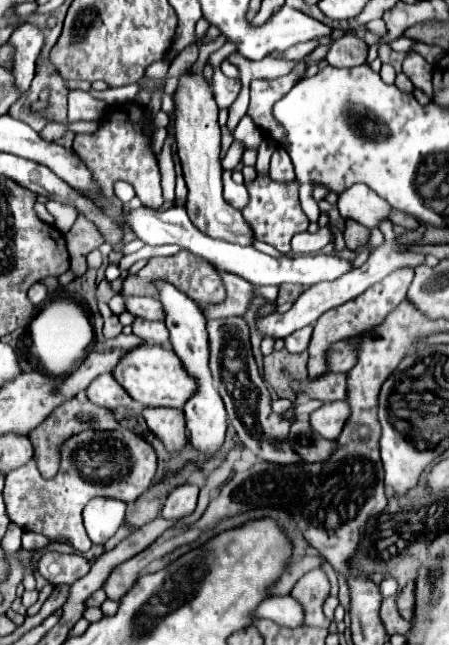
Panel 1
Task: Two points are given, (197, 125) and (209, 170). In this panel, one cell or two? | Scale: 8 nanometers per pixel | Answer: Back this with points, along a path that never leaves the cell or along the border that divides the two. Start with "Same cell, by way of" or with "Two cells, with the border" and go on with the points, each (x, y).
Same cell, by way of (211, 156)

